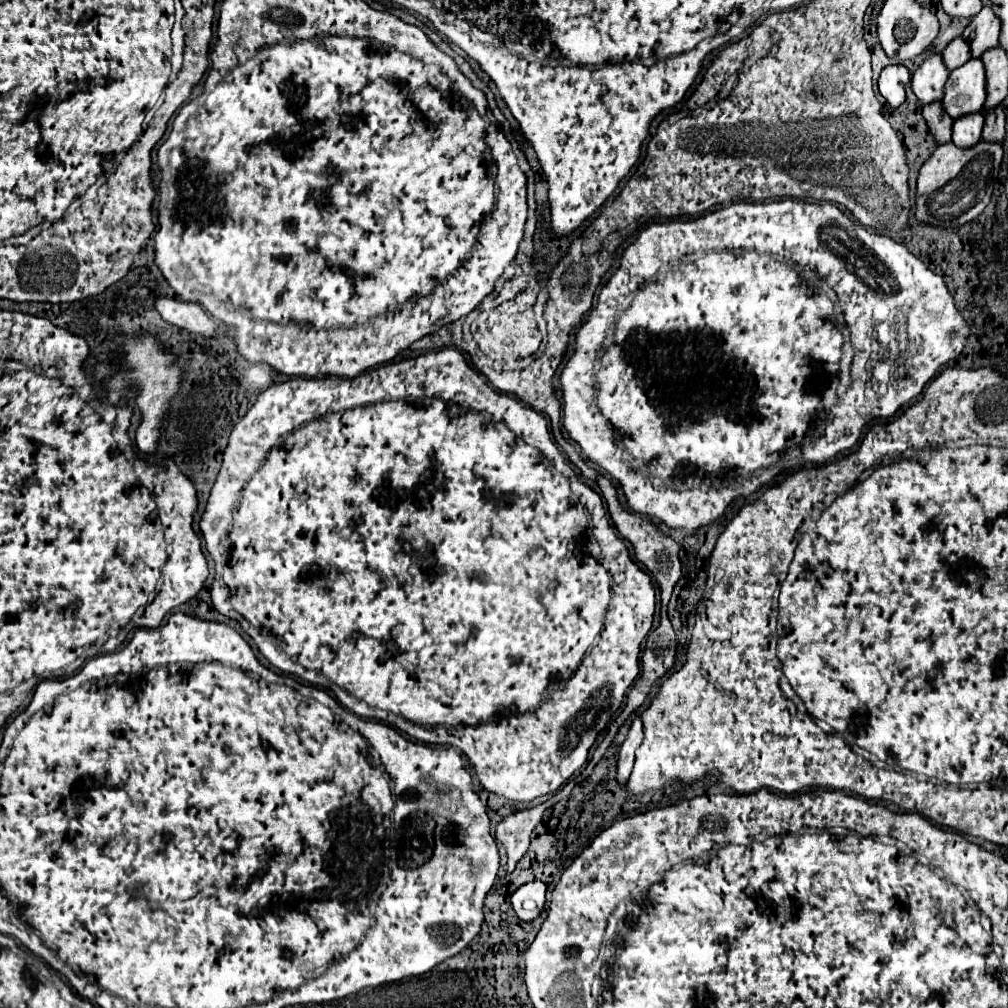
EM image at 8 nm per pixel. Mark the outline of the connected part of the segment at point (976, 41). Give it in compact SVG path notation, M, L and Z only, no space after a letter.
M982 7L978 15L972 17L970 25L964 29L964 39L968 39L972 57L978 57L988 49L998 45L1000 35L1000 19L990 7Z

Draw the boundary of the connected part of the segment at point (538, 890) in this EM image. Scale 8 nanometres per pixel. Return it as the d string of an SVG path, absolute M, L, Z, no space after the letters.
M530 881L514 891L512 895L512 907L518 913L522 921L534 921L542 911L546 903L546 883L542 881Z

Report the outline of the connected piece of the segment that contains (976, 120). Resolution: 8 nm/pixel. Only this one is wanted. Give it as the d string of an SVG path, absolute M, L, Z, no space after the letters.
M974 113L974 115L966 115L962 119L954 119L952 123L952 141L958 147L974 147L980 141L980 133L982 133L982 125L984 125L984 115L982 113Z

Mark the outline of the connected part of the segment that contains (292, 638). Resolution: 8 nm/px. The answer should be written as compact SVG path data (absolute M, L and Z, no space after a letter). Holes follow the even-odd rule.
M456 349L430 351L430 353L424 353L424 355L414 357L414 359L406 359L406 361L400 361L400 363L382 365L382 367L378 367L378 369L370 369L370 373L362 373L362 377L352 377L352 379L340 379L340 377L290 379L290 381L286 381L286 383L278 383L278 385L272 385L272 387L268 387L266 391L262 391L262 393L258 395L258 399L256 399L256 403L250 407L250 411L238 421L238 425L236 425L236 427L232 429L232 433L230 433L230 441L228 441L228 447L226 447L226 451L224 451L224 463L222 463L222 469L220 469L220 473L218 473L218 479L216 479L216 483L214 483L214 487L212 487L212 493L210 493L210 499L208 499L208 507L206 507L206 511L204 511L202 519L200 519L199 527L202 538L205 541L206 550L216 562L218 571L222 573L222 575L220 575L222 581L226 583L226 586L220 583L213 583L210 588L210 595L214 608L219 613L239 622L242 629L254 639L258 651L270 661L272 667L280 669L282 673L294 675L294 677L298 677L298 679L302 679L302 681L308 681L308 683L312 683L312 685L320 685L320 687L324 687L324 689L330 689L330 685L338 685L338 689L342 689L342 693L346 691L348 695L354 695L354 697L340 697L340 703L342 703L344 707L348 707L350 711L354 711L356 715L360 715L360 717L370 717L370 719L378 719L378 721L384 721L384 723L388 723L388 725L394 725L396 729L404 731L406 735L410 735L410 737L414 737L414 739L418 739L418 741L422 741L422 743L432 743L432 745L454 745L456 749L460 749L460 751L466 755L466 759L468 759L468 763L474 767L476 775L486 775L486 777L478 777L480 783L482 783L482 787L484 787L486 791L496 793L496 795L504 795L506 799L512 799L512 801L532 801L532 799L536 799L536 797L550 795L550 793L558 791L558 789L586 763L588 751L590 751L590 747L596 743L598 733L604 731L604 727L608 725L608 721L614 717L614 713L618 711L618 707L620 707L622 701L624 701L624 695L626 695L628 687L634 683L634 679L636 679L638 673L640 673L640 667L638 667L640 645L642 645L642 641L646 639L646 635L648 635L648 631L652 629L652 623L654 623L656 591L654 591L654 585L652 585L652 577L650 577L646 571L642 571L642 569L632 561L630 551L628 551L624 539L618 537L616 529L610 525L610 521L608 521L608 517L606 517L606 509L604 509L602 497L598 495L592 487L588 487L586 483L582 483L582 481L576 477L576 473L574 473L574 469L570 467L570 463L564 459L564 455L560 453L560 449L554 445L552 435L548 433L548 427L546 427L546 419L544 419L538 411L530 409L526 403L522 403L522 401L518 401L518 399L514 399L514 397L510 397L510 395L506 395L506 393L500 393L500 391L494 391L492 387L488 387L486 379L484 379L476 369L470 369L468 363L466 363L466 359L464 359L464 355L458 353ZM586 525L592 525L593 535L586 533ZM260 629L262 629L262 633L266 633L268 637L262 635ZM314 673L318 673L318 677L320 677L322 681L326 681L326 683L330 683L330 685L326 685L326 683L314 683ZM362 701L368 703L368 705L374 707L374 709L370 709L368 705L362 705Z

